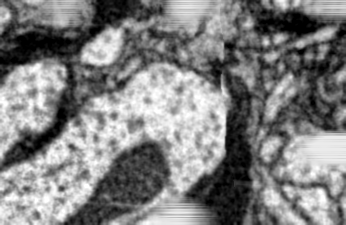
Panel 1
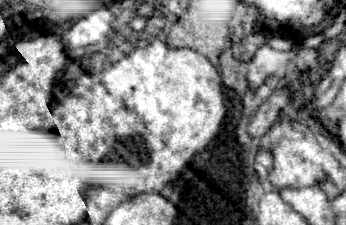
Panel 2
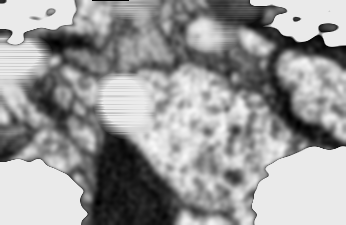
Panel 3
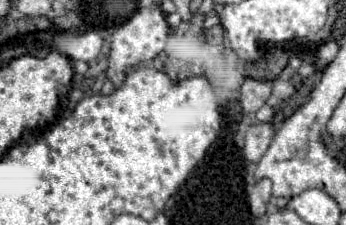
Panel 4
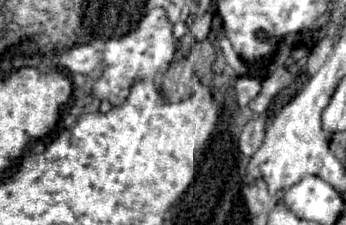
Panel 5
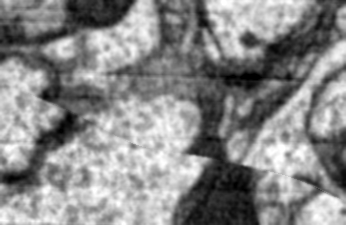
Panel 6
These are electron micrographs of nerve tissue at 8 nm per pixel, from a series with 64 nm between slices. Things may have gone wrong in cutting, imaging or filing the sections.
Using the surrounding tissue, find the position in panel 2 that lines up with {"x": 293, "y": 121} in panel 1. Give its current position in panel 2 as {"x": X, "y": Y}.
{"x": 289, "y": 126}

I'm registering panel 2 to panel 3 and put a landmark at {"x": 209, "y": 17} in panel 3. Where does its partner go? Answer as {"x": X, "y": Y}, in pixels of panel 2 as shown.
{"x": 130, "y": 8}

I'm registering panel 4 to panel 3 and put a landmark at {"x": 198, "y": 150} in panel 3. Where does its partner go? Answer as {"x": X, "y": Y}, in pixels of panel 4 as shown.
{"x": 147, "y": 150}

